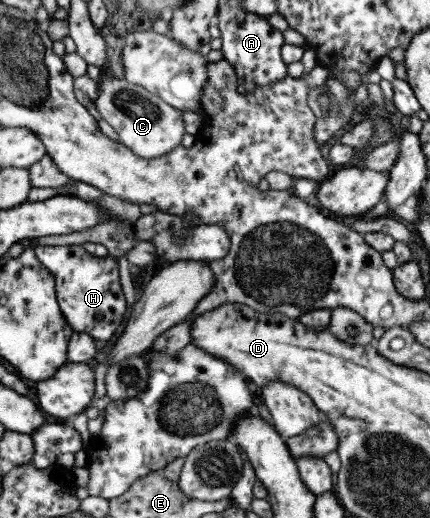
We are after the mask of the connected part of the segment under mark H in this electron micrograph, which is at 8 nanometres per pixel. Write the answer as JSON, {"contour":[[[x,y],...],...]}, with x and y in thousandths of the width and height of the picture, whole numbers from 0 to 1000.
{"contour":[[[77,473],[74,481],[84,502],[126,537],[128,575],[137,598],[149,610],[151,622],[170,641],[200,643],[228,664],[237,666],[265,647],[274,627],[284,624],[284,612],[293,604],[293,583],[277,546],[279,515],[272,514],[260,494],[223,496],[200,486],[188,473],[102,475]]]}

